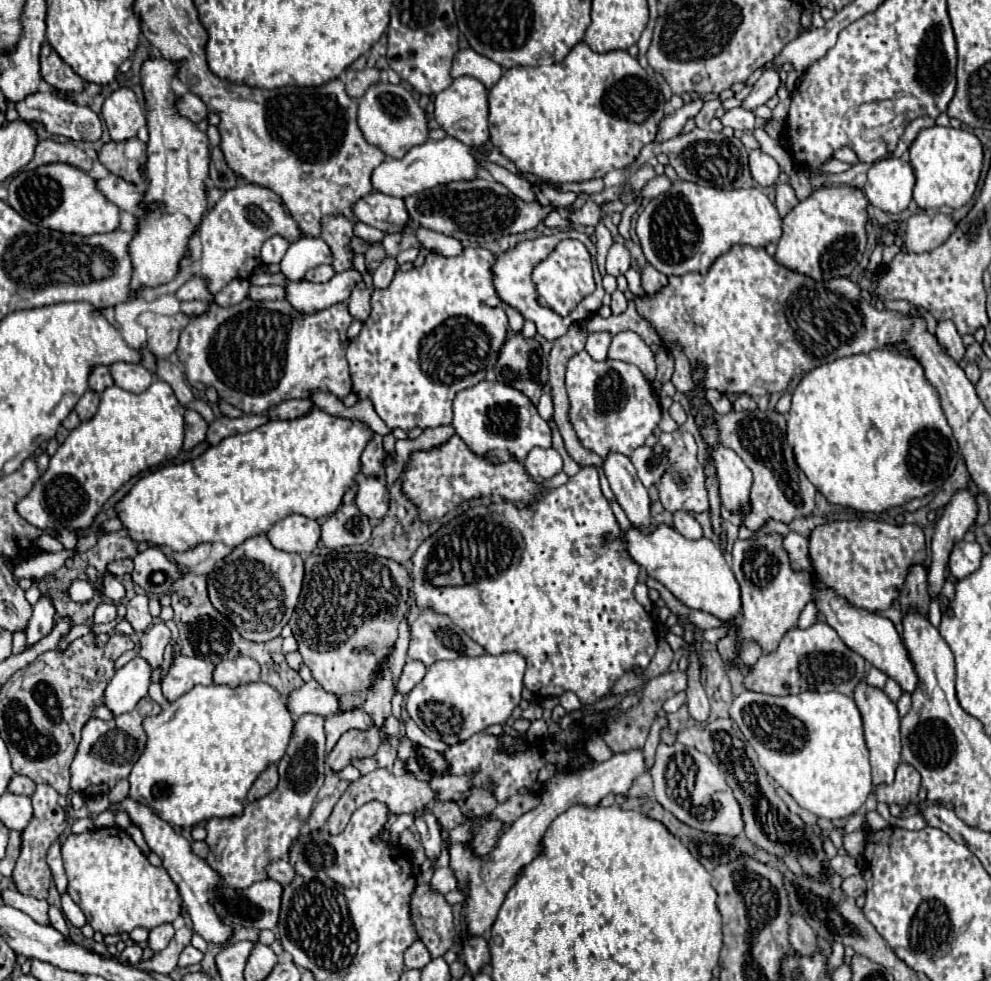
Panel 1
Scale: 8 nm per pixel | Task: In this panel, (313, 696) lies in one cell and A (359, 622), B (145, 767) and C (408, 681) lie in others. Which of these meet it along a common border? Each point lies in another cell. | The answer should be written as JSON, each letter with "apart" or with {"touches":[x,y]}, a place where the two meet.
{"A":{"touches":[327,692]},"B":{"touches":[287,707]},"C":"apart"}

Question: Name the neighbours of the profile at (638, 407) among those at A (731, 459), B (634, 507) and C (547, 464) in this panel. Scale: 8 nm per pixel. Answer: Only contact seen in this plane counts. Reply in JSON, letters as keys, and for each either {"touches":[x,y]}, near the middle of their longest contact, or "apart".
{"A":"apart","B":{"touches":[618,452]},"C":"apart"}

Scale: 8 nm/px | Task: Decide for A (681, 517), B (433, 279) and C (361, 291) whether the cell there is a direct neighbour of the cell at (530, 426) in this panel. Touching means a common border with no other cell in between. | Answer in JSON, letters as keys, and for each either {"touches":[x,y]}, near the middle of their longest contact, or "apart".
{"A":"apart","B":{"touches":[456,394]},"C":"apart"}

